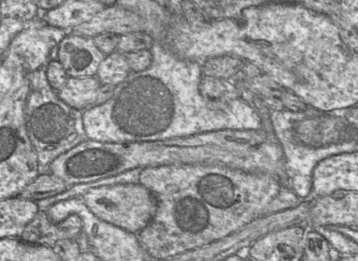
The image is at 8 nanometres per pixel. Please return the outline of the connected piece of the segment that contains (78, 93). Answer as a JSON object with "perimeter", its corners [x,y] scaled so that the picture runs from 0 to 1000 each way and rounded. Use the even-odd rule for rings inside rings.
{"perimeter":[[[268,291],[190,295],[156,356],[187,402],[232,425],[260,391],[279,330],[282,318]]]}

